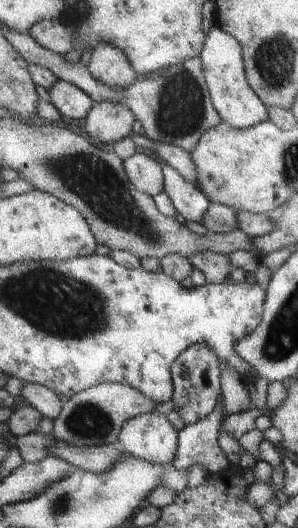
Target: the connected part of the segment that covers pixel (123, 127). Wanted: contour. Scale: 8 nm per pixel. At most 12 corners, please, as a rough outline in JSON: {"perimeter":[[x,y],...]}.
{"perimeter":[[98,102],[86,117],[97,145],[134,133],[136,113],[123,102]]}

